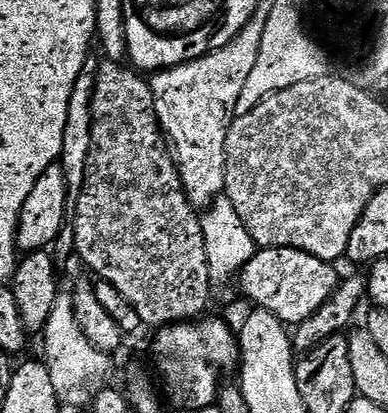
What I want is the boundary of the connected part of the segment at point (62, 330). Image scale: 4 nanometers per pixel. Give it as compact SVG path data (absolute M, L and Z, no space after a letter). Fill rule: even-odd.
M61 297L55 302L53 313L49 313L47 327L41 332L41 339L44 355L42 358L46 362L49 377L53 377L53 389L61 397L87 391L94 383L102 384L102 379L111 371L112 356L96 349L81 333L81 325L77 325L70 298Z

